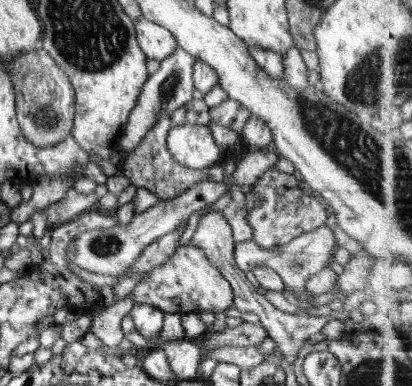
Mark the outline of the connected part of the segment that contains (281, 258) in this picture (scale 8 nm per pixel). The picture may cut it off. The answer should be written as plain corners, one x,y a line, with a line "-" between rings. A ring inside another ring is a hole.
323,224
318,230
303,233
301,236
294,238
291,242
279,245
270,249
263,248
254,242
243,242
235,247
235,264
243,272
249,272
251,268
258,266
267,266
275,270
283,279
285,285
291,288
291,292
296,297
303,289
306,288
307,279
323,271
331,262
331,249
337,243
335,232
327,225

